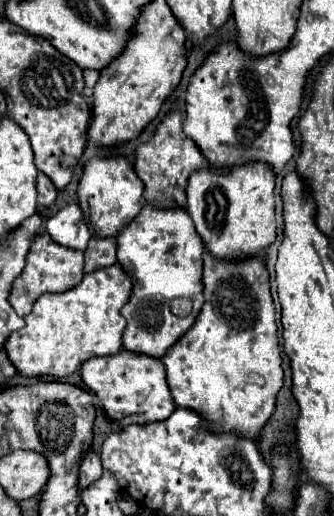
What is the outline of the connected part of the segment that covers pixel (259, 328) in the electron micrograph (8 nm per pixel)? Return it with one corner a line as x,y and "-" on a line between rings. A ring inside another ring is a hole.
205,252
203,260
205,304
193,328
163,356
167,384
179,408
189,408
203,416
205,424
201,428
207,432
235,432
259,442
263,426
275,412
277,392
283,386
269,274
259,256
225,264

